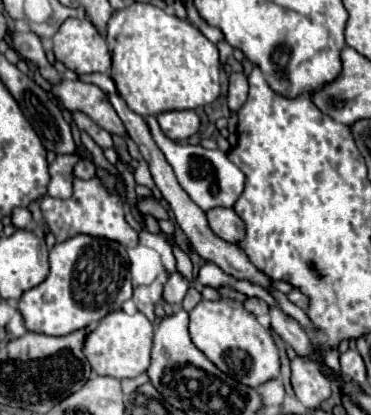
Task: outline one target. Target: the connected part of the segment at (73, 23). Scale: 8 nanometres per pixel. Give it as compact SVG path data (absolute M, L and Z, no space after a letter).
M68 18L54 34L54 56L76 74L110 70L110 50L104 36L88 20Z

